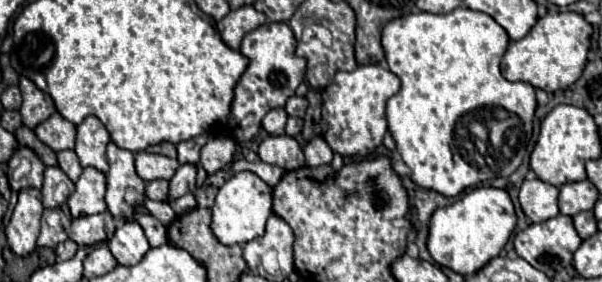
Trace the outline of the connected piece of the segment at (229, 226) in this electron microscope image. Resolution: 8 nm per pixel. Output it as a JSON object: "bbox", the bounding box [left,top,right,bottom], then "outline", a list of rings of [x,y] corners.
{"bbox":[212,172,272,246],"outline":[[[238,172],[218,190],[216,204],[212,206],[212,232],[224,246],[246,244],[258,236],[262,236],[268,216],[272,214],[272,188],[262,182],[252,172]]]}

